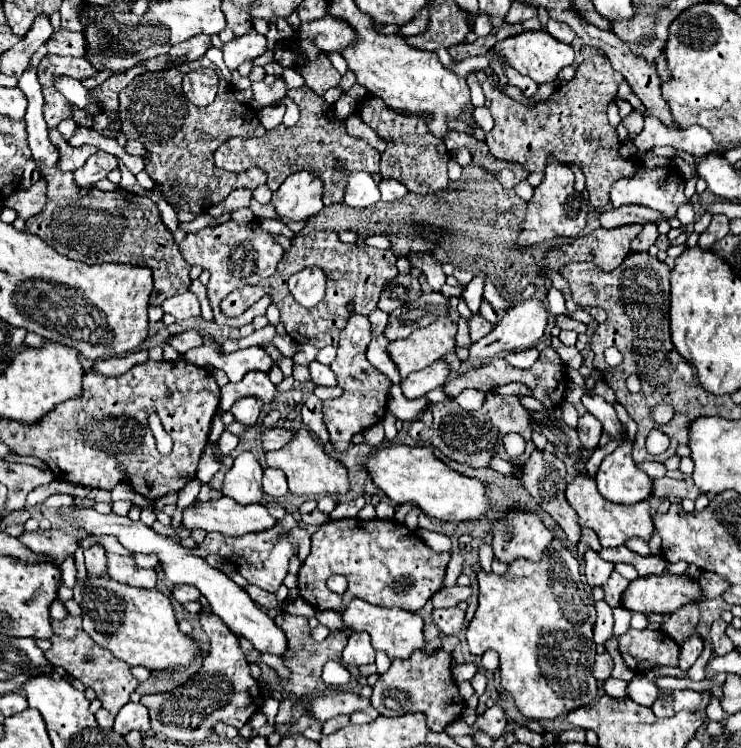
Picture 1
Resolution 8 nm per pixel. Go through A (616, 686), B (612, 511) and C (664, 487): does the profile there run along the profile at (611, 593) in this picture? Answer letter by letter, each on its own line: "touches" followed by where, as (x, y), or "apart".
A: apart
B: apart
C: apart

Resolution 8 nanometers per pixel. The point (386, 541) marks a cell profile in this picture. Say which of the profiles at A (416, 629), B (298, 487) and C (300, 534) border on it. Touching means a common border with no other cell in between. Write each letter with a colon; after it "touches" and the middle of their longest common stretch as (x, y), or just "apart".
A: touches (378, 605)
B: apart
C: touches (309, 546)

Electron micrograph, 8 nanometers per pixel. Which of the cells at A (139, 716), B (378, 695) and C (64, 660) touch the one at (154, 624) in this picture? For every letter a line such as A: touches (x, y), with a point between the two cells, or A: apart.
A: apart
B: apart
C: touches (86, 633)

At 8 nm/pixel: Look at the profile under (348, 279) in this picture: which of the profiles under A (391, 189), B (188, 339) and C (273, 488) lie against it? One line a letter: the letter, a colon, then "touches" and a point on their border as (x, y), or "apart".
A: apart
B: apart
C: apart

